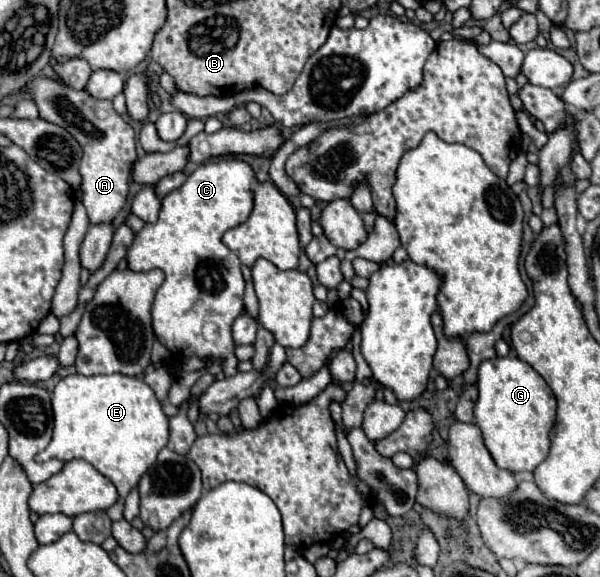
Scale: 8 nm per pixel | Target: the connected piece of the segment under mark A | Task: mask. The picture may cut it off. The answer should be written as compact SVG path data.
M39 76L25 86L25 92L37 104L43 120L65 126L67 132L71 132L71 136L75 136L75 140L81 144L83 206L87 208L91 224L111 222L123 208L129 194L131 170L137 160L135 130L113 110L111 100L97 100L87 90L75 90L61 80Z

